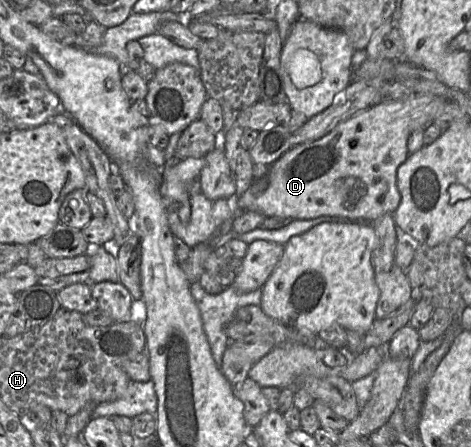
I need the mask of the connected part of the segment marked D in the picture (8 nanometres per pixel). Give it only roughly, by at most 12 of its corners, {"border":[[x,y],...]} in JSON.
{"border":[[446,102],[378,103],[291,147],[237,209],[377,221]]}

